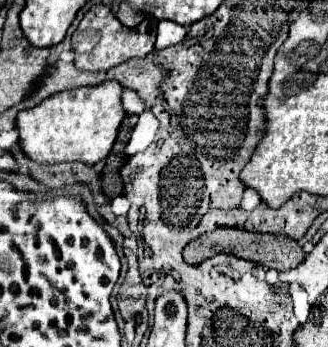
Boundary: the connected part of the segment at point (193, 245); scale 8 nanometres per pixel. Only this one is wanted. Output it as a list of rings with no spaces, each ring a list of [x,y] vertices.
[[[218,227],[212,233],[204,233],[200,237],[196,237],[194,241],[190,241],[184,249],[184,261],[188,265],[200,265],[202,261],[218,255],[218,253],[228,253],[246,261],[254,261],[260,263],[266,269],[276,269],[276,271],[290,271],[294,267],[298,267],[304,261],[304,251],[298,243],[294,243],[294,239],[270,239],[268,235],[254,235],[250,231],[238,231],[236,227]]]

